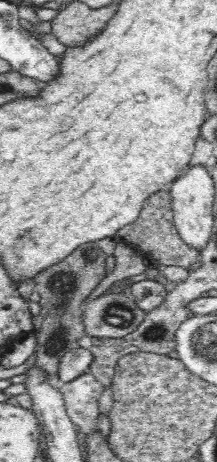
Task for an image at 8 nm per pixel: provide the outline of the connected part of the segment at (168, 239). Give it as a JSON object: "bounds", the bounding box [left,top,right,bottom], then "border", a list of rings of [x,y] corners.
{"bounds":[114,189,201,270],"border":[[[159,189],[153,195],[149,195],[143,201],[139,217],[133,223],[119,229],[114,239],[136,249],[141,256],[152,258],[162,267],[177,266],[189,270],[195,263],[200,261],[201,257],[201,250],[197,249],[197,247],[191,247],[179,236],[177,227],[175,227],[169,190]]]}

